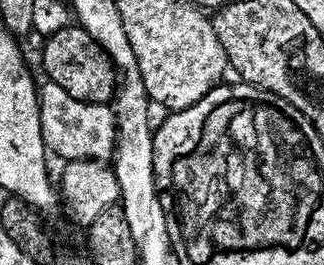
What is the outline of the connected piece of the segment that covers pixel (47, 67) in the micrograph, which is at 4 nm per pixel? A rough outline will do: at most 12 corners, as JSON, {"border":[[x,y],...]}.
{"border":[[69,23],[42,43],[46,81],[113,102],[110,56]]}

